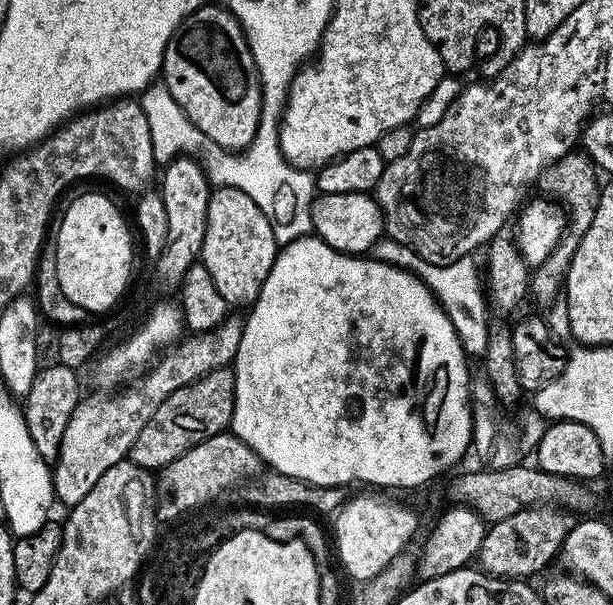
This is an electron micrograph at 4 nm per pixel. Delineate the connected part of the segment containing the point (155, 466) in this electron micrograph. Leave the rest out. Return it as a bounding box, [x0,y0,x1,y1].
[128,369,235,472]

